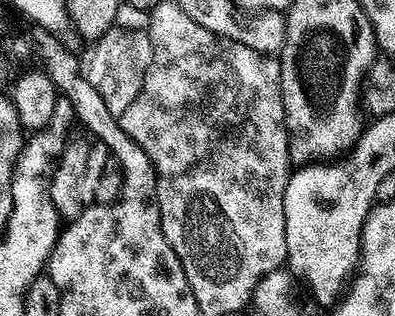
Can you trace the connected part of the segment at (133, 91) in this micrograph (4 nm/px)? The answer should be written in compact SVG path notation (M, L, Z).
M112 27L96 41L94 52L87 60L85 73L90 84L101 95L109 112L119 117L133 104L144 86L144 77L151 66L152 41L146 31Z

